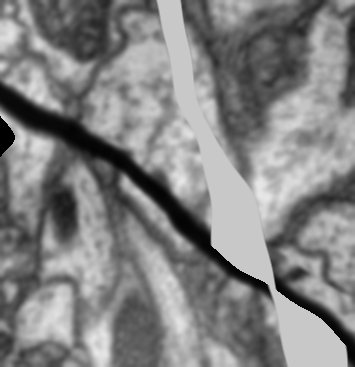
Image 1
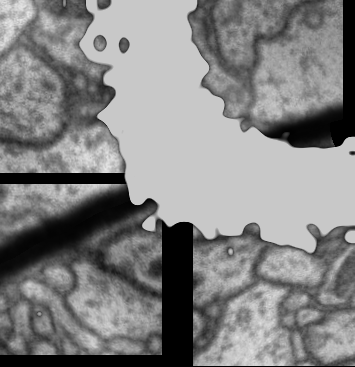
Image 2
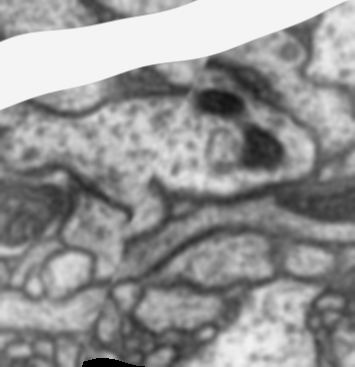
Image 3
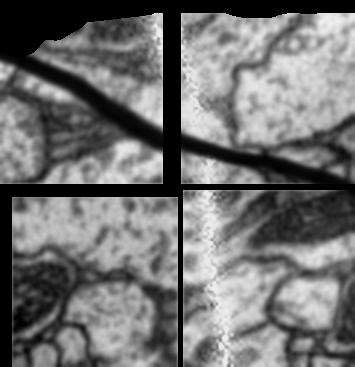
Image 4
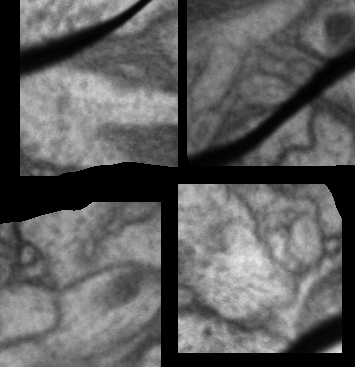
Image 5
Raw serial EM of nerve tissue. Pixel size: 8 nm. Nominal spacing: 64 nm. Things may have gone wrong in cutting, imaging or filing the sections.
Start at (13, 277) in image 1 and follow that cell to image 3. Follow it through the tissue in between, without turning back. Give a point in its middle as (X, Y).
(331, 301)

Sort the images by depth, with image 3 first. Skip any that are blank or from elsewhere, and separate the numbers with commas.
3, 2, 4, 5, 1

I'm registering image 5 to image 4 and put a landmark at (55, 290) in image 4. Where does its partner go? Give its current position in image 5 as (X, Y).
(309, 313)

